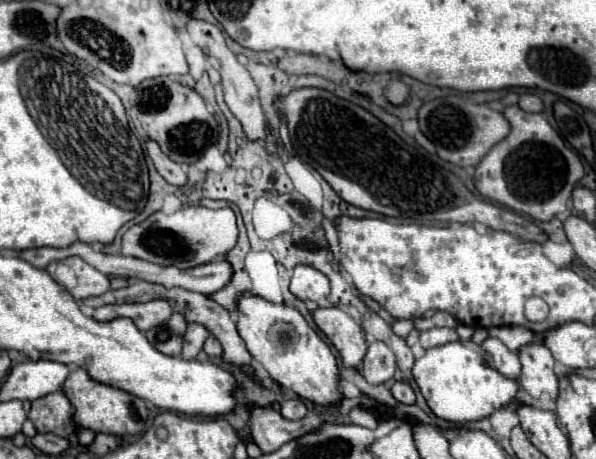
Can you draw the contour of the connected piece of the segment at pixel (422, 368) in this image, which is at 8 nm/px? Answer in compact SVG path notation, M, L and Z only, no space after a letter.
M462 341L432 347L424 353L424 357L416 359L412 375L436 417L452 423L478 421L488 417L494 409L516 399L518 383L502 377L494 367L484 367L480 361L484 361L484 353Z

